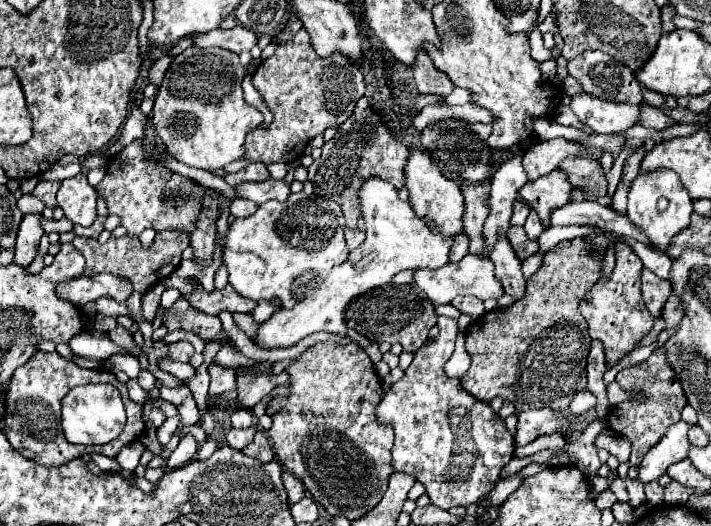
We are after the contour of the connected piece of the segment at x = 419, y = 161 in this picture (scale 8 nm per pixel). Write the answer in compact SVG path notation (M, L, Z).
M410 150L410 158L406 164L406 188L410 192L410 204L418 218L422 218L426 224L434 224L442 236L454 238L462 234L462 214L464 214L464 198L456 182L446 180L442 172L438 170L436 162L420 150Z

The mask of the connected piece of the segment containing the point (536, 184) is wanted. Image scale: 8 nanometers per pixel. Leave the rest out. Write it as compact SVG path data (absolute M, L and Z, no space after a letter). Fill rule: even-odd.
M554 170L550 172L550 176L528 182L522 188L520 198L538 212L542 226L548 228L552 210L570 202L570 184L566 184L566 176L562 176L562 172Z

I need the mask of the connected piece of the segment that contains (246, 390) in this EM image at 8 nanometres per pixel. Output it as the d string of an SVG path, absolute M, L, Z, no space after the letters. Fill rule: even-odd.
M236 368L238 402L244 408L252 408L262 398L270 396L272 388L276 388L278 384L288 384L286 372L282 372L280 376L272 376L272 374L256 374L256 372L246 372L244 368Z

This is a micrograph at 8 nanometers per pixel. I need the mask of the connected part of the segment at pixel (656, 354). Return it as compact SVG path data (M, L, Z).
M664 348L654 350L650 354L650 358L646 358L644 362L620 370L616 376L616 382L622 388L628 388L628 392L644 392L648 396L644 402L622 402L622 404L610 408L608 418L606 418L606 426L608 426L610 434L630 440L630 444L632 444L630 468L634 468L634 466L640 466L646 452L660 442L660 438L666 434L666 430L680 420L680 412L686 406L686 396L680 386L680 380L676 378L676 372L672 370L672 366L666 360Z

